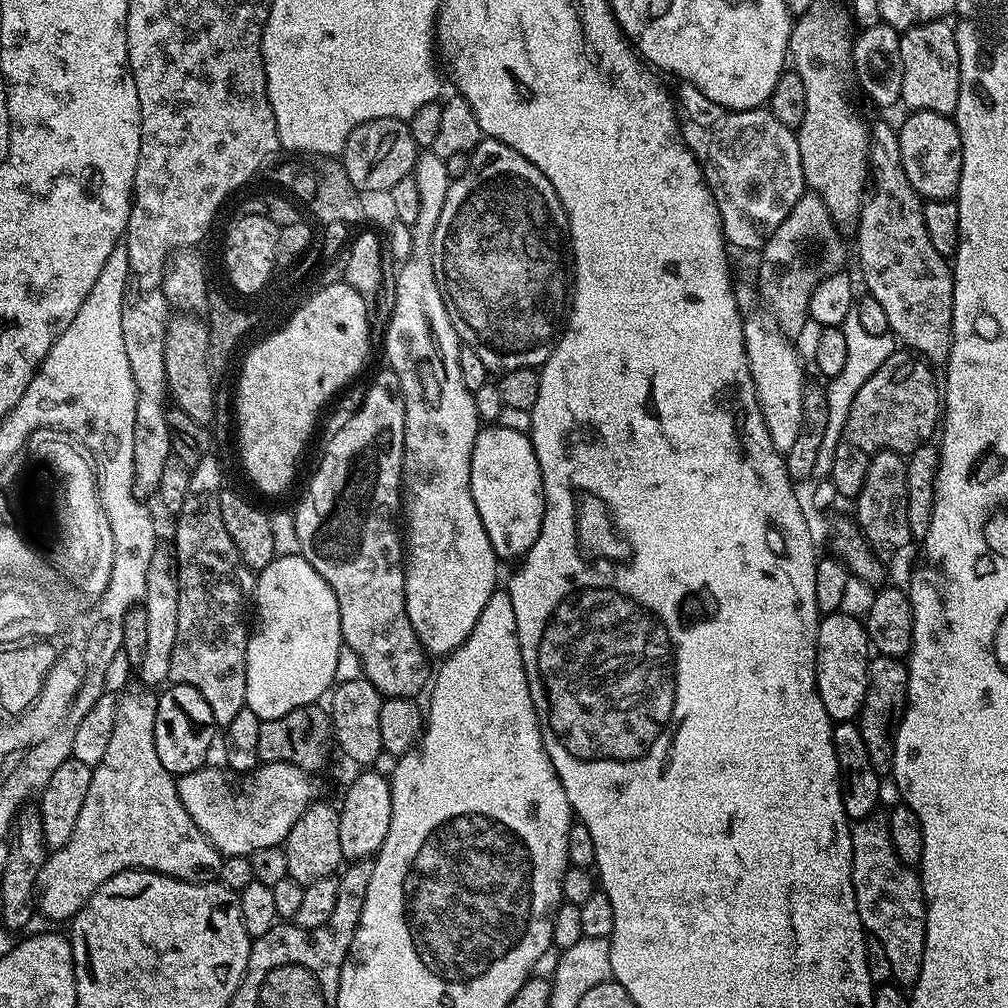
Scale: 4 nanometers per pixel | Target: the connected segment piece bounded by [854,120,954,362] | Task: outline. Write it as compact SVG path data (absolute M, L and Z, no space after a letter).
M876 120L872 126L870 124L870 139L868 141L867 152L868 164L868 180L870 187L867 189L866 195L860 206L860 215L855 221L856 227L856 248L854 244L854 256L860 259L860 272L864 275L864 284L867 295L873 296L878 302L878 306L882 306L882 311L886 314L886 322L890 329L891 335L897 341L905 340L907 347L916 355L924 357L929 362L947 361L950 354L950 346L952 345L952 295L954 294L954 282L952 281L952 264L942 254L938 254L938 250L934 250L933 244L930 242L930 234L926 234L926 218L924 217L924 200L916 193L914 186L910 186L910 178L906 178L906 170L902 166L902 150L900 149L900 137L895 127L891 128L884 120Z

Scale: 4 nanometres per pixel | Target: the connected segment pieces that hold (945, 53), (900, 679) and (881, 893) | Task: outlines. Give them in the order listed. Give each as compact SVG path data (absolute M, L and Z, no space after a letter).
M947 19L931 20L903 29L902 46L902 94L903 107L917 112L933 112L952 116L958 106L960 89L960 59L956 45L956 29Z
M873 655L868 661L868 685L864 701L860 707L858 723L862 742L870 754L870 766L881 774L892 771L894 746L896 745L896 728L908 707L908 665L903 659L894 656Z
M876 819L857 820L851 825L852 885L856 891L856 905L865 933L882 942L890 958L892 980L900 986L911 986L922 970L928 906L919 875L896 857L887 823Z

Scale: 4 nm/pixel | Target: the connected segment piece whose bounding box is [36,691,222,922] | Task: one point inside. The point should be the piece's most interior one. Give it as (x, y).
(132, 819)

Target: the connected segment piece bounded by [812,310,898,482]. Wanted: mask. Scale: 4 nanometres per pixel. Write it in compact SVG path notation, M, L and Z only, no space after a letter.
M853 310L844 320L842 325L846 334L846 363L837 376L831 377L827 381L828 388L824 392L826 398L826 438L822 438L822 446L818 446L818 459L814 461L814 470L812 471L812 480L816 482L827 481L832 474L834 466L834 450L838 446L838 438L842 434L842 426L846 426L846 414L850 410L850 402L854 402L854 394L862 390L866 378L890 358L892 352L897 351L898 344L891 335L870 334L858 322L858 314Z

